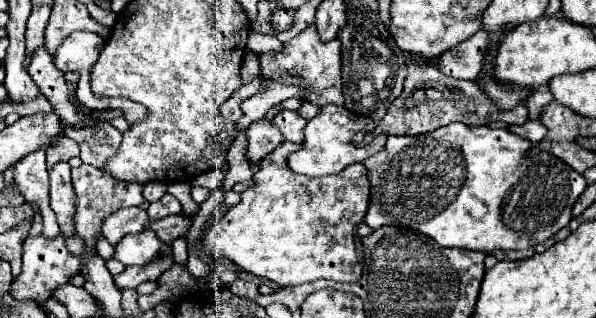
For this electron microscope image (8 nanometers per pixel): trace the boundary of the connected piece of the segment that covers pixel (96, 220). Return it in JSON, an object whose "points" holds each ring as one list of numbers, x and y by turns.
{"points":[[81,164,79,168,73,168,71,176,73,176,75,194,77,194,75,230,77,230,77,236,81,236,85,240,87,250,95,250,95,240,101,234,101,224,111,212,117,212,119,208,125,208,125,206,139,206,145,202,143,194,141,194,141,190,143,190,141,184,113,182,113,178,109,178,107,174,101,174,99,168,93,168,89,164]]}

